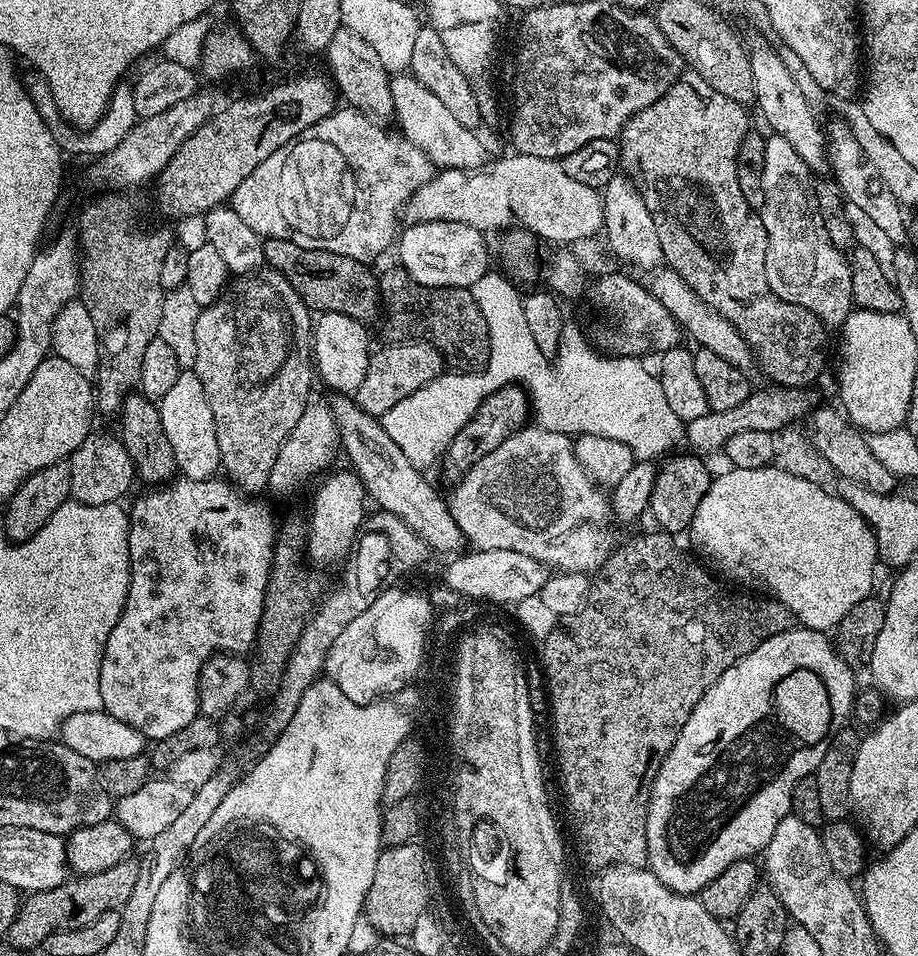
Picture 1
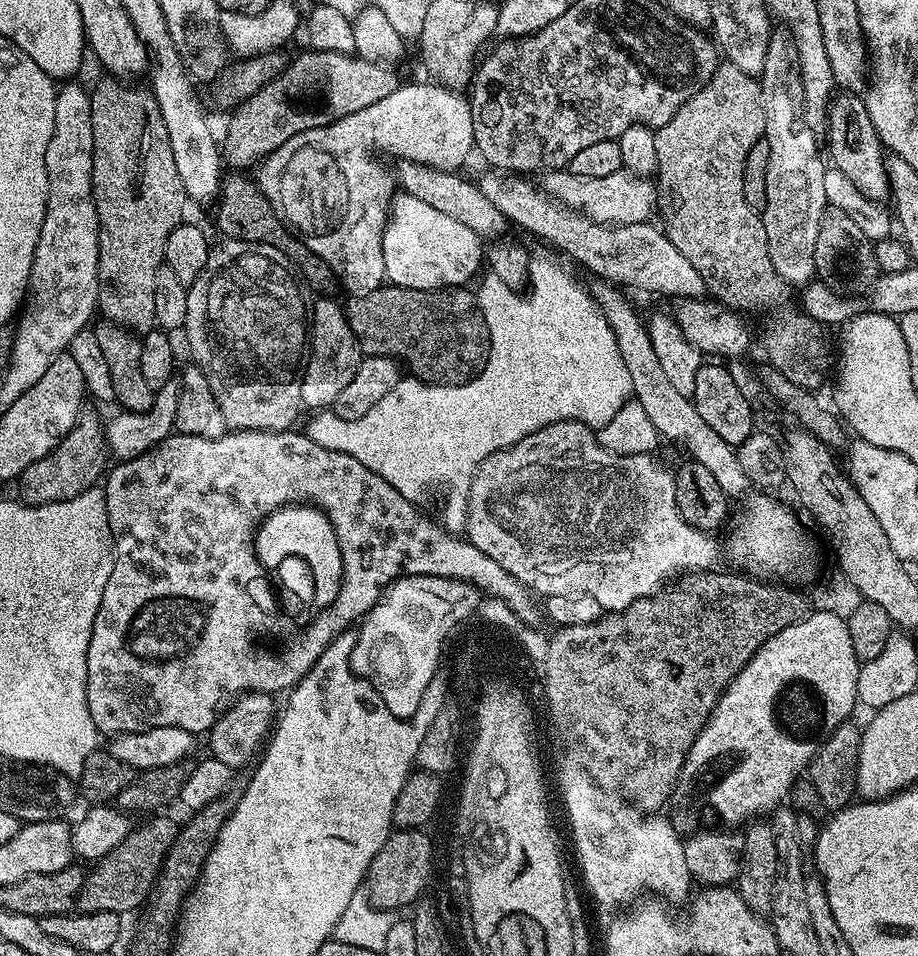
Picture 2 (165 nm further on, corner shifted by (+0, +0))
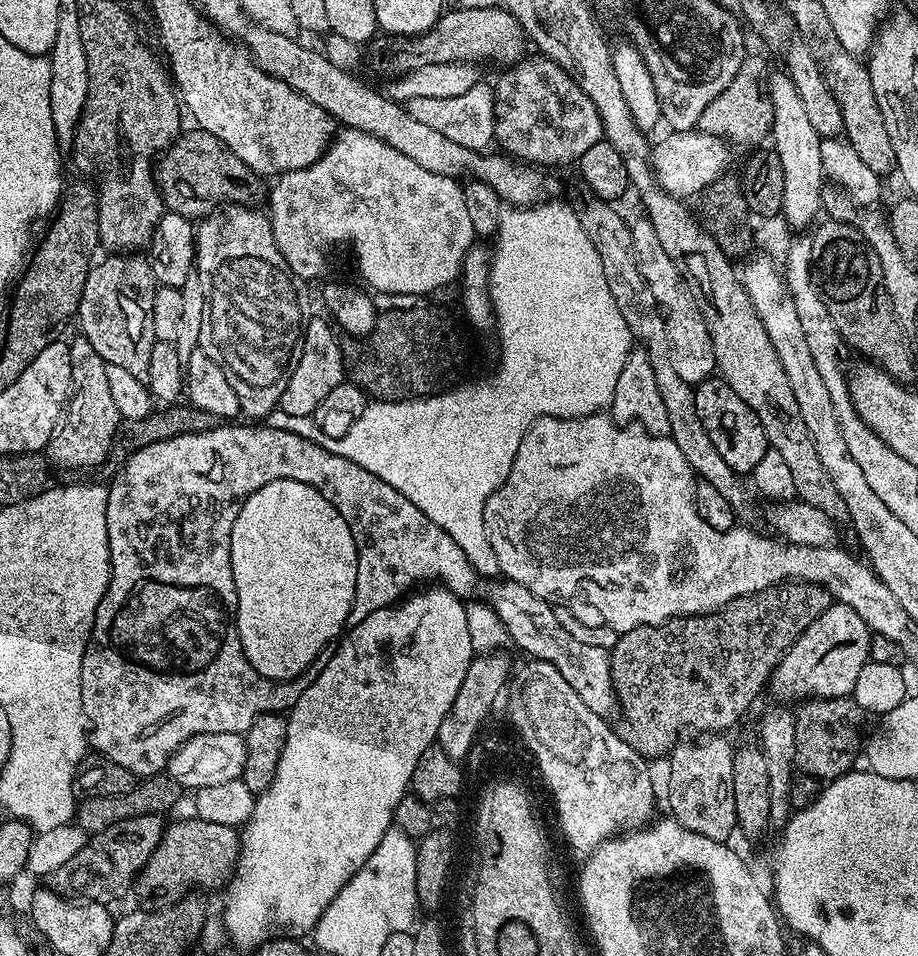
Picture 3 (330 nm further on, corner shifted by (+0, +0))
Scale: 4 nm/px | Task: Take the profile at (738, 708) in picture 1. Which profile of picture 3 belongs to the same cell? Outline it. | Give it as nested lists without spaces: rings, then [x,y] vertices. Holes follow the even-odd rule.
[[[833,602],[817,620],[810,622],[810,626],[796,639],[794,646],[790,646],[790,650],[784,652],[783,658],[776,663],[776,669],[772,671],[770,688],[773,688],[784,702],[804,702],[809,698],[829,700],[835,696],[851,696],[862,666],[869,661],[868,651],[872,637],[873,633],[869,632],[866,622],[862,622],[862,618],[858,618],[858,614],[854,614],[850,606]]]

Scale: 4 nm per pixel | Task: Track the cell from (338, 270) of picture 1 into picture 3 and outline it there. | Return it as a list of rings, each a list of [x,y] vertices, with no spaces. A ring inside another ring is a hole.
[[[192,126],[189,132],[188,129],[181,131],[176,137],[175,144],[159,157],[154,171],[165,209],[182,214],[193,222],[212,215],[221,206],[240,206],[245,202],[256,202],[252,200],[260,196],[261,177],[252,172],[250,166],[246,166],[246,162],[242,162],[242,158],[238,158],[238,154],[234,154],[234,150],[226,147],[217,136],[199,126]]]

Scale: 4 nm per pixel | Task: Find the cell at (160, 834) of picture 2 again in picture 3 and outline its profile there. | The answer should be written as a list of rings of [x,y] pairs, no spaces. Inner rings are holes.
[[[191,819],[176,820],[173,824],[171,821],[165,827],[154,854],[137,876],[134,892],[148,903],[145,905],[176,904],[195,889],[195,884],[223,889],[232,879],[240,857],[240,832],[230,826],[218,826],[218,822]]]

